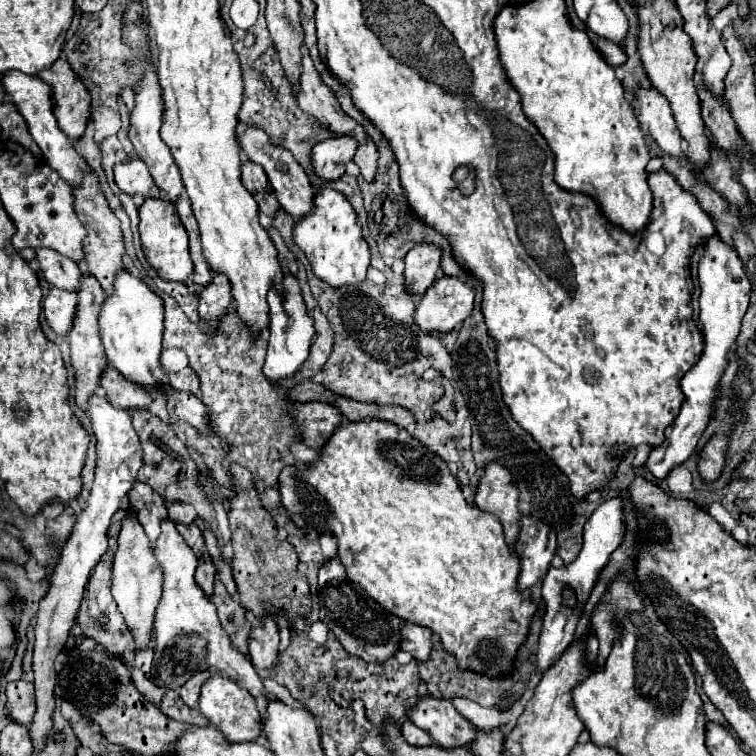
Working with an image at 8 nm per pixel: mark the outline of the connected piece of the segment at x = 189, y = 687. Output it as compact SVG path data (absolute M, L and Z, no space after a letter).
M210 672L194 674L194 676L180 688L180 698L182 698L190 708L198 708L200 688L202 688L202 684L204 684L208 678L210 678Z

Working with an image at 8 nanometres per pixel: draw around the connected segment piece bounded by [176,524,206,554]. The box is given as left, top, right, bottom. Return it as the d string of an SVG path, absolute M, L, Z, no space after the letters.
M178 524L176 526L176 530L180 532L180 536L186 540L186 544L194 550L194 554L198 552L200 554L200 550L204 550L206 546L204 546L204 536L202 536L202 532L198 530L198 526L196 524Z

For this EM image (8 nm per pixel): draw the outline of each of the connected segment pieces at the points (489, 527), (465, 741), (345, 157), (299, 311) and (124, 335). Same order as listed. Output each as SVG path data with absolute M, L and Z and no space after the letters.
M342 422L340 428L336 428L334 436L328 440L328 444L320 450L320 460L314 468L308 468L306 472L298 472L294 466L286 466L280 474L280 494L282 504L288 510L294 524L302 530L318 530L318 532L330 532L338 538L338 556L342 564L346 566L348 578L356 584L360 584L380 606L386 606L386 610L398 614L398 618L414 624L422 624L430 628L434 634L440 636L442 648L456 658L456 664L460 670L472 670L476 674L482 674L486 678L498 680L506 678L512 672L512 664L516 660L518 648L526 642L532 618L538 610L538 606L524 596L524 592L518 592L518 576L520 576L520 556L512 554L504 540L502 524L494 514L482 512L476 504L468 504L462 496L462 490L458 486L458 480L450 474L446 460L442 460L438 454L430 452L424 444L420 444L414 436L410 436L404 428L390 426L390 422Z
M432 696L420 698L408 718L418 728L426 730L432 742L444 750L470 746L476 740L474 726L454 708L452 700L436 700Z
M332 136L324 142L318 142L312 150L314 172L324 180L338 180L346 164L354 158L358 150L358 140L352 136Z
M284 276L284 294L282 296L276 290L270 290L268 304L270 304L270 338L268 338L264 374L270 382L278 384L284 378L292 378L306 362L308 350L310 350L310 344L314 338L314 322L306 312L304 298L300 294L300 286L294 276Z
M124 270L116 274L114 294L104 300L100 312L100 336L106 348L108 362L130 382L142 386L148 392L160 390L166 384L164 370L160 368L162 334L164 334L164 306L162 300L132 272Z

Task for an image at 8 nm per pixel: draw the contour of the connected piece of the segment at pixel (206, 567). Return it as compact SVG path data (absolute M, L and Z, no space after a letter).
M200 556L200 564L196 568L196 582L206 596L212 596L214 592L214 576L216 576L216 566L212 564L210 556Z

